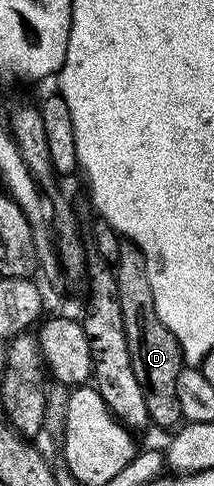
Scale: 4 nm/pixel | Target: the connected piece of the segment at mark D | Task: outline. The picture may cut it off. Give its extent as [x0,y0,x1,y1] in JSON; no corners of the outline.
[113,244,184,427]

